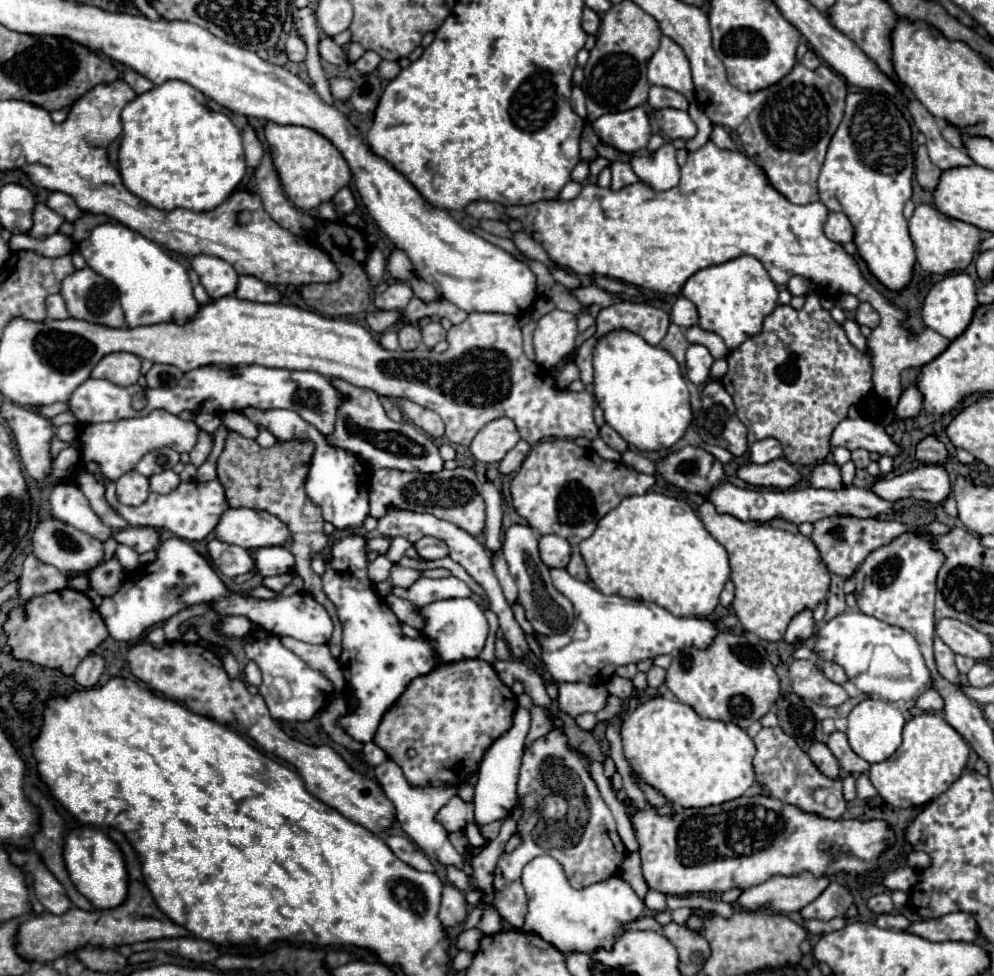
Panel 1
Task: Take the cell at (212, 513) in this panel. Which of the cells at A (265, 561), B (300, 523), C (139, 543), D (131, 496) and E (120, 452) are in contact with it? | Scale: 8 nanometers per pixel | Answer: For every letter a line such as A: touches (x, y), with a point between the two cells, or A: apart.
A: apart
B: touches (224, 491)
C: touches (148, 527)
D: touches (126, 504)
E: touches (100, 472)

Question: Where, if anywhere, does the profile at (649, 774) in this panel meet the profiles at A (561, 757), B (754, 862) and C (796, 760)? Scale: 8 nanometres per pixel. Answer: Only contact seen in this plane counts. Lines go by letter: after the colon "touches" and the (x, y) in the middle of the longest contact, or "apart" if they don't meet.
A: apart
B: touches (715, 804)
C: touches (753, 759)

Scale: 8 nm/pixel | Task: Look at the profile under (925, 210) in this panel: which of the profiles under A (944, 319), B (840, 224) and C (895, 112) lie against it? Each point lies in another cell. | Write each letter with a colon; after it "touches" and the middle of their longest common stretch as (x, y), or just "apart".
A: touches (955, 272)
B: apart
C: touches (912, 241)

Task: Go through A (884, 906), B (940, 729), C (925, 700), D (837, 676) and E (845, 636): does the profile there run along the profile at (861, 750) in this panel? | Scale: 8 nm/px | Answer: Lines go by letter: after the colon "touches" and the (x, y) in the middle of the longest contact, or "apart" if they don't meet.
A: apart
B: touches (896, 748)
C: apart
D: apart
E: touches (879, 698)

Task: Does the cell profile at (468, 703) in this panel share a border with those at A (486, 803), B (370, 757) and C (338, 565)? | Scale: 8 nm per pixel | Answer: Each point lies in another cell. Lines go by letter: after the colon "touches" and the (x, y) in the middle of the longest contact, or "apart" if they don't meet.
A: touches (497, 737)
B: touches (381, 747)
C: touches (398, 698)

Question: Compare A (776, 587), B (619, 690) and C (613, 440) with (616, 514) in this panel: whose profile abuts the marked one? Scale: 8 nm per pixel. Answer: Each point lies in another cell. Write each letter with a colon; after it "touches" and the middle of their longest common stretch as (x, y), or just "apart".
A: touches (716, 541)
B: apart
C: apart

